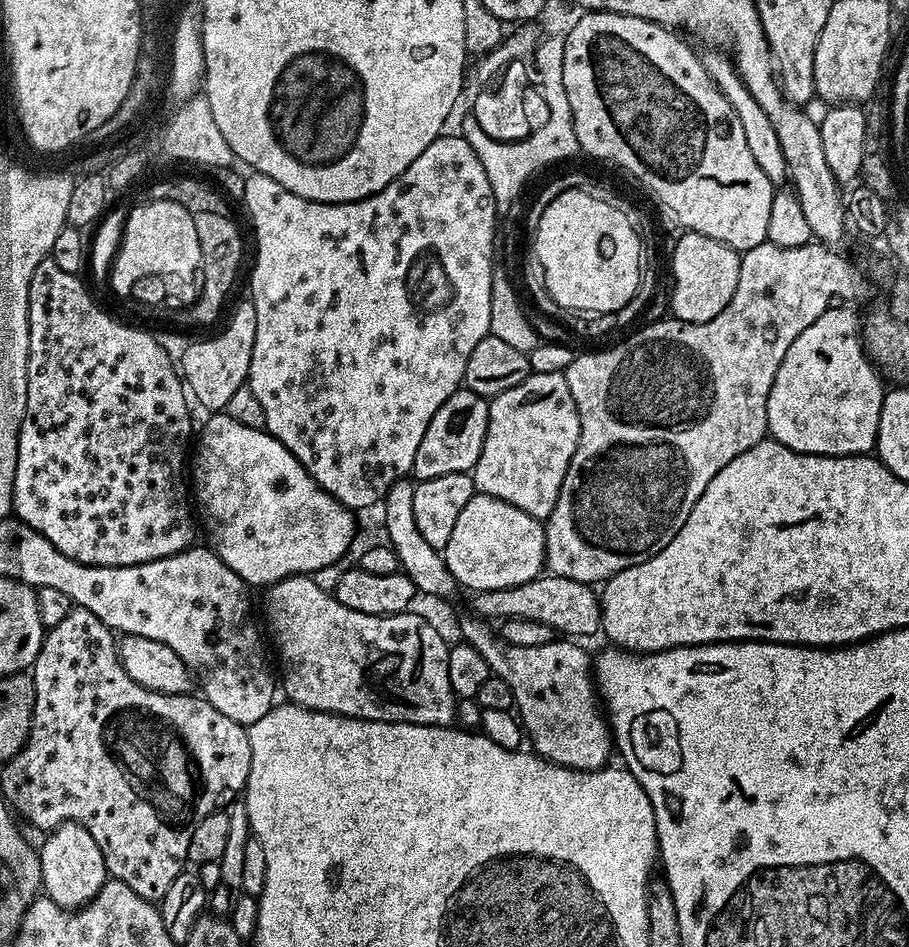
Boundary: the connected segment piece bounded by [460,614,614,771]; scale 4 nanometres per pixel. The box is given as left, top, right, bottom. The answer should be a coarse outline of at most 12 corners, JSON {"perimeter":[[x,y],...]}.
{"perimeter":[[467,614],[463,643],[510,686],[531,749],[603,768],[614,750],[583,643],[514,646]]}

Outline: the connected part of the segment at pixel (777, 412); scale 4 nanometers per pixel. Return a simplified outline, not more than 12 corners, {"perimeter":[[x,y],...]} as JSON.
{"perimeter":[[847,307],[782,358],[771,439],[815,456],[876,446],[885,381]]}

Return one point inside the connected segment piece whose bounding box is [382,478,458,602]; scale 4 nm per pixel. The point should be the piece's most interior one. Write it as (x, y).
(424, 564)

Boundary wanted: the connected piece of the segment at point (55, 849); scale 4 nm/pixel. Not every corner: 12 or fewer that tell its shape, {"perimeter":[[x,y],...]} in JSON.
{"perimeter":[[81,824],[52,829],[38,848],[43,895],[89,904],[109,879]]}

